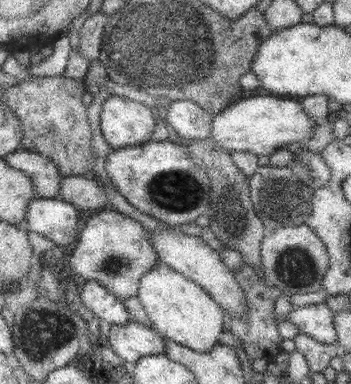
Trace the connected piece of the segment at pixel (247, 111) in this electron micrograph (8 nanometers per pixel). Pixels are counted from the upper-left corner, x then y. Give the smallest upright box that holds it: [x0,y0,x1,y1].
[212,95,318,156]

